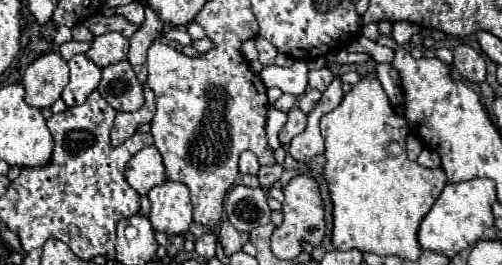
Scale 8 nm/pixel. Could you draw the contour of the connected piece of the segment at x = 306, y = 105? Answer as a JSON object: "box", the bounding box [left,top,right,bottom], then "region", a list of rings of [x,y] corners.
{"box":[299,90,321,114],"region":[[[307,90],[303,96],[299,96],[299,108],[305,114],[309,114],[315,108],[315,104],[319,102],[319,98],[321,98],[321,92],[319,90]]]}

